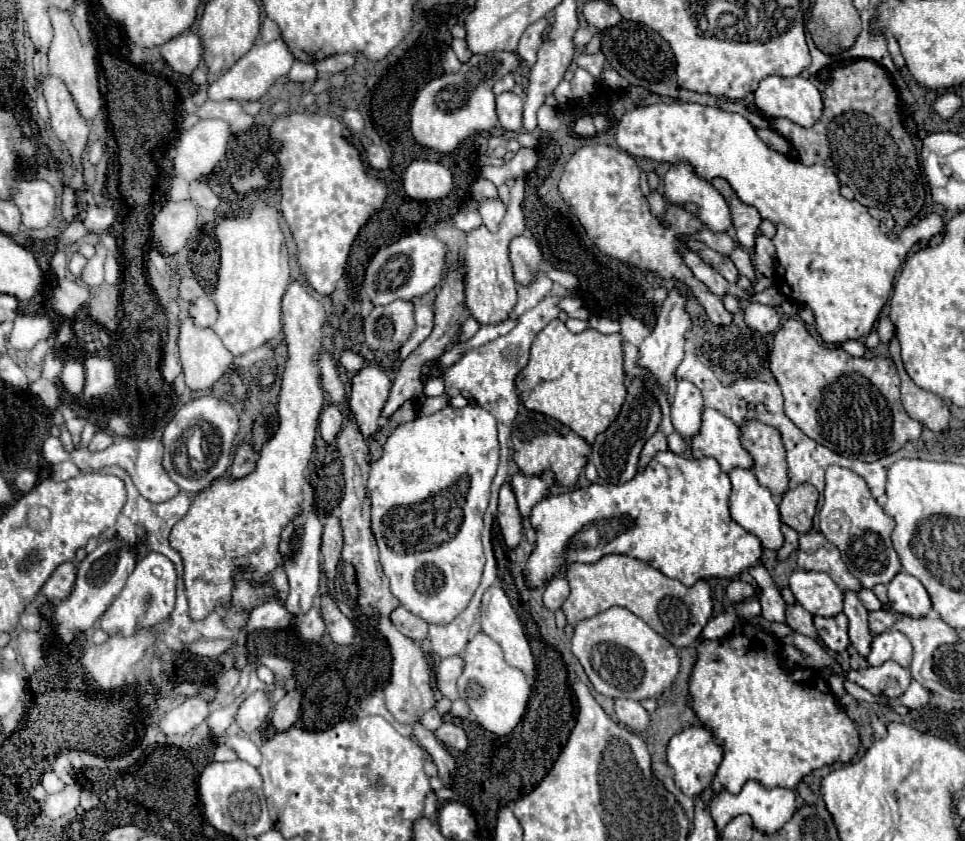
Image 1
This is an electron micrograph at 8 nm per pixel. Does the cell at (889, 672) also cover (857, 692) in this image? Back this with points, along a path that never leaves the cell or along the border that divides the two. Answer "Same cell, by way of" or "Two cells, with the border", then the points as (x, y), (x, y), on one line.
Two cells, with the border (845, 679), (862, 686), (873, 696), (888, 699), (889, 702)

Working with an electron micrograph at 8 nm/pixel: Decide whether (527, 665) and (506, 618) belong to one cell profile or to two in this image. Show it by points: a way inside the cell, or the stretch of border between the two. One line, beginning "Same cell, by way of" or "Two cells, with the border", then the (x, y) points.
Same cell, by way of (516, 641)

